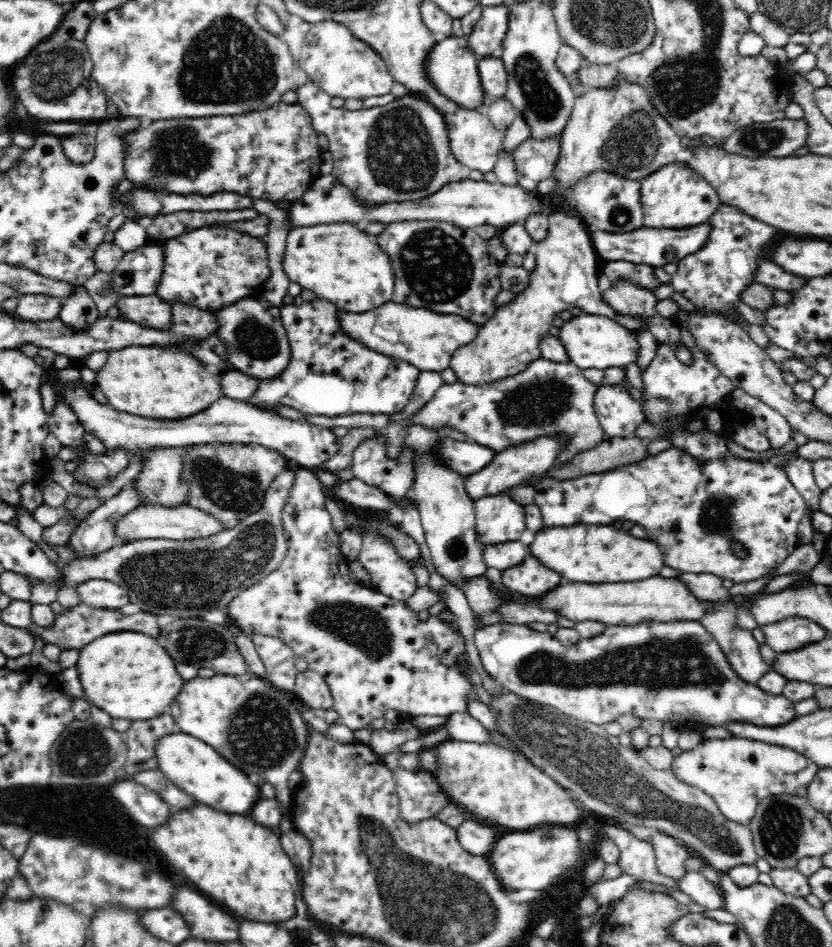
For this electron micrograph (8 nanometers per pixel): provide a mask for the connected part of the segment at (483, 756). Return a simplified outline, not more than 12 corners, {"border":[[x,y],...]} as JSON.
{"border":[[493,741],[435,750],[458,806],[526,831],[570,825],[569,791]]}

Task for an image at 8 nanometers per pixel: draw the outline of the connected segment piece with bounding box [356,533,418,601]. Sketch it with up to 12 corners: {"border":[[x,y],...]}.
{"border":[[363,536],[356,558],[372,588],[406,601],[416,576],[388,539]]}

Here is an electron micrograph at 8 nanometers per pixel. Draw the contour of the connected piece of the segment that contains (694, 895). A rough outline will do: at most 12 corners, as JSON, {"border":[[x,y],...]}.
{"border":[[687,871],[676,888],[705,909],[722,910],[718,887],[702,873]]}

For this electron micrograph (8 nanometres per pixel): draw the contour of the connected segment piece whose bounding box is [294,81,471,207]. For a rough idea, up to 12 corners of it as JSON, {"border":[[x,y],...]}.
{"border":[[294,91],[331,173],[366,207],[426,198],[471,169],[442,113],[408,94],[348,110]]}

